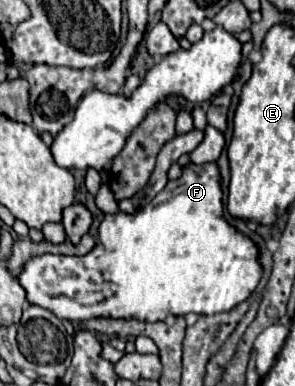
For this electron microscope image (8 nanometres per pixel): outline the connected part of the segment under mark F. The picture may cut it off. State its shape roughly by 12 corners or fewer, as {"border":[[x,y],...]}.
{"border":[[187,164],[27,300],[71,322],[229,312],[263,278],[217,164]]}

